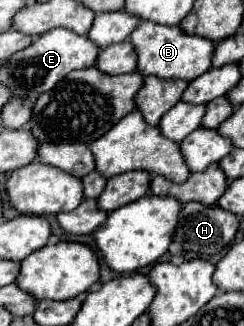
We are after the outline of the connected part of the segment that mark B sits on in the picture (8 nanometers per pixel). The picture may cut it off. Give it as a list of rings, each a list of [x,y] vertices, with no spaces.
[[[140,21],[138,27],[130,33],[130,43],[138,55],[138,73],[142,77],[154,75],[158,79],[182,79],[190,83],[198,75],[210,69],[210,59],[214,53],[214,43],[204,37],[186,35],[178,25],[174,29],[166,29],[166,25],[150,25],[150,21]]]

